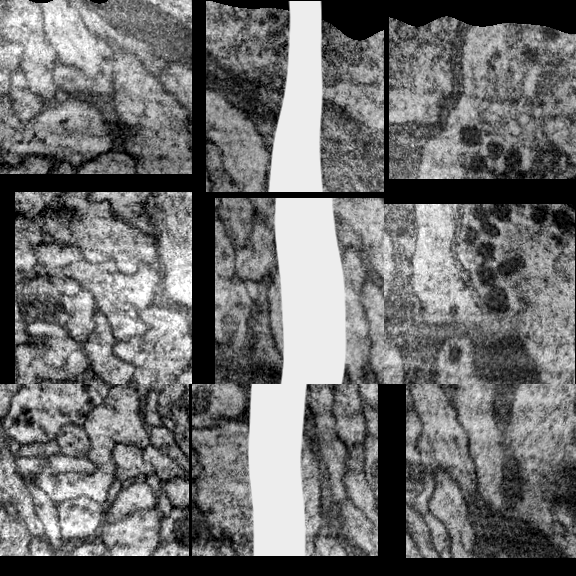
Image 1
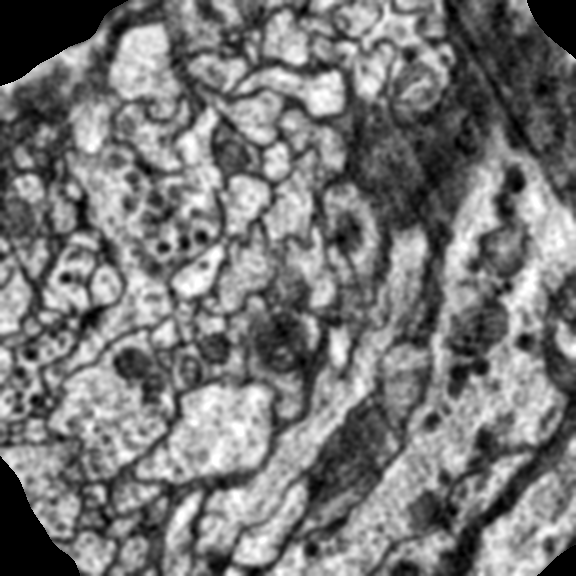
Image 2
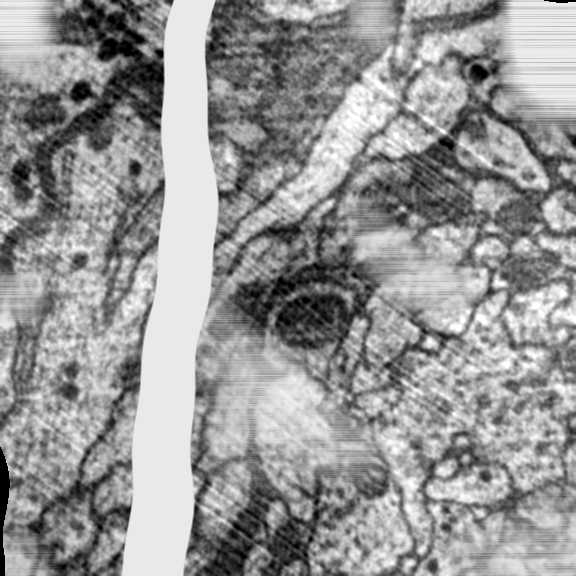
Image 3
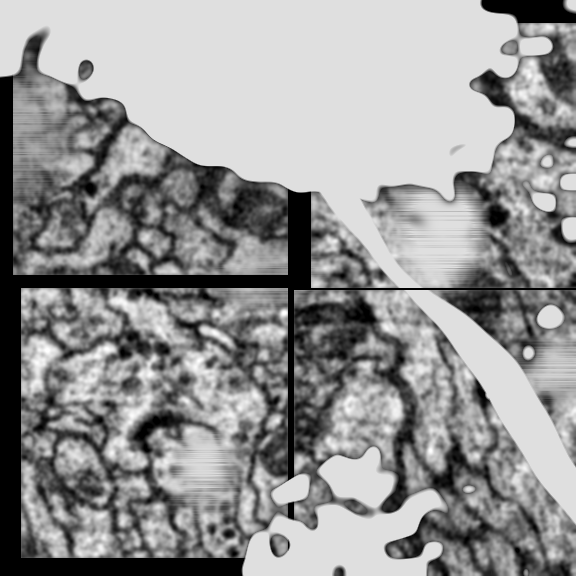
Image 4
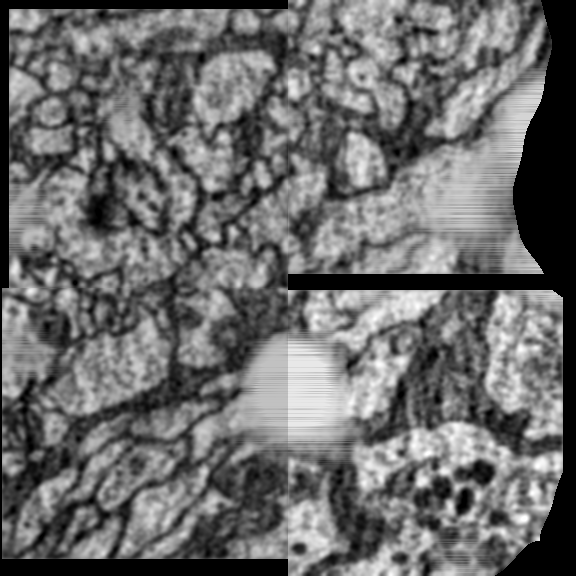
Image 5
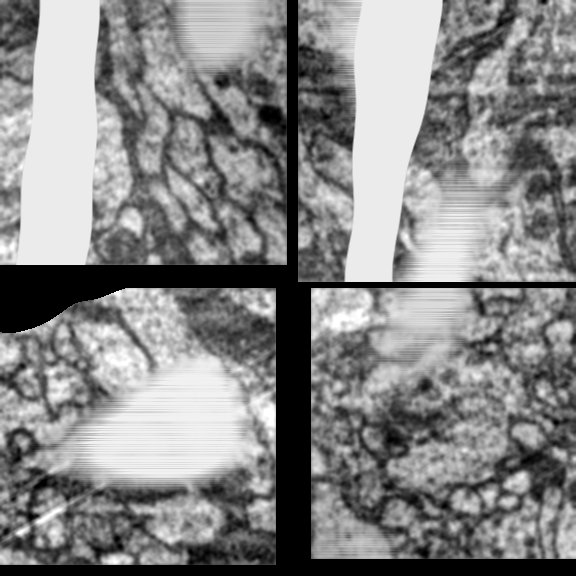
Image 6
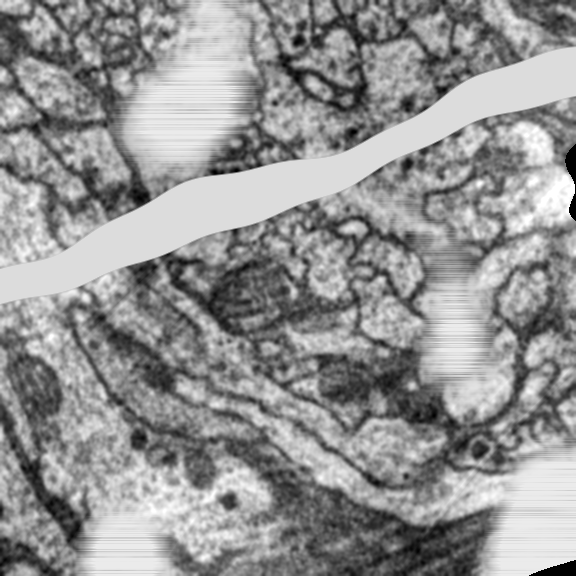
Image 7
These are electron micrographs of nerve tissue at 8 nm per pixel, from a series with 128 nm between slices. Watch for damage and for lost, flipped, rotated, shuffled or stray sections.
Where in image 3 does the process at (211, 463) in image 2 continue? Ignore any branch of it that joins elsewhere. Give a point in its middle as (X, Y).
(290, 435)

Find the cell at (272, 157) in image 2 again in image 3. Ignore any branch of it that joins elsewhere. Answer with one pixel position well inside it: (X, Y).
(490, 251)

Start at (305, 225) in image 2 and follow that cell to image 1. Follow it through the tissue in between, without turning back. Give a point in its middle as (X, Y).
(120, 295)

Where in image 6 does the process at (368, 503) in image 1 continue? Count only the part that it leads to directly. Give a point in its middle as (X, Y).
(199, 208)

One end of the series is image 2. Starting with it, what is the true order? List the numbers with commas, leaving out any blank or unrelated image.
2, 4, 7, 3, 6, 5, 1

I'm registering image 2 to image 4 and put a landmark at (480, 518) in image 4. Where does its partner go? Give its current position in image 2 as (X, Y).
(205, 572)

